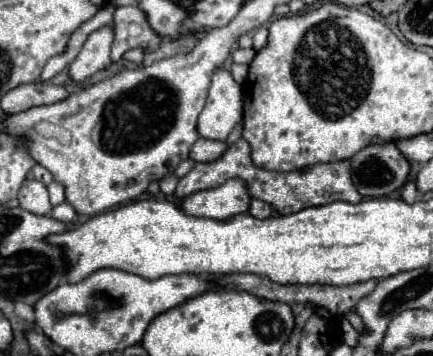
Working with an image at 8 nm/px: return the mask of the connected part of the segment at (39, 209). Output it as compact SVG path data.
M26 179L22 183L20 193L18 193L18 203L24 211L30 211L34 215L50 215L50 211L52 211L46 185L40 181L34 181L34 179Z

